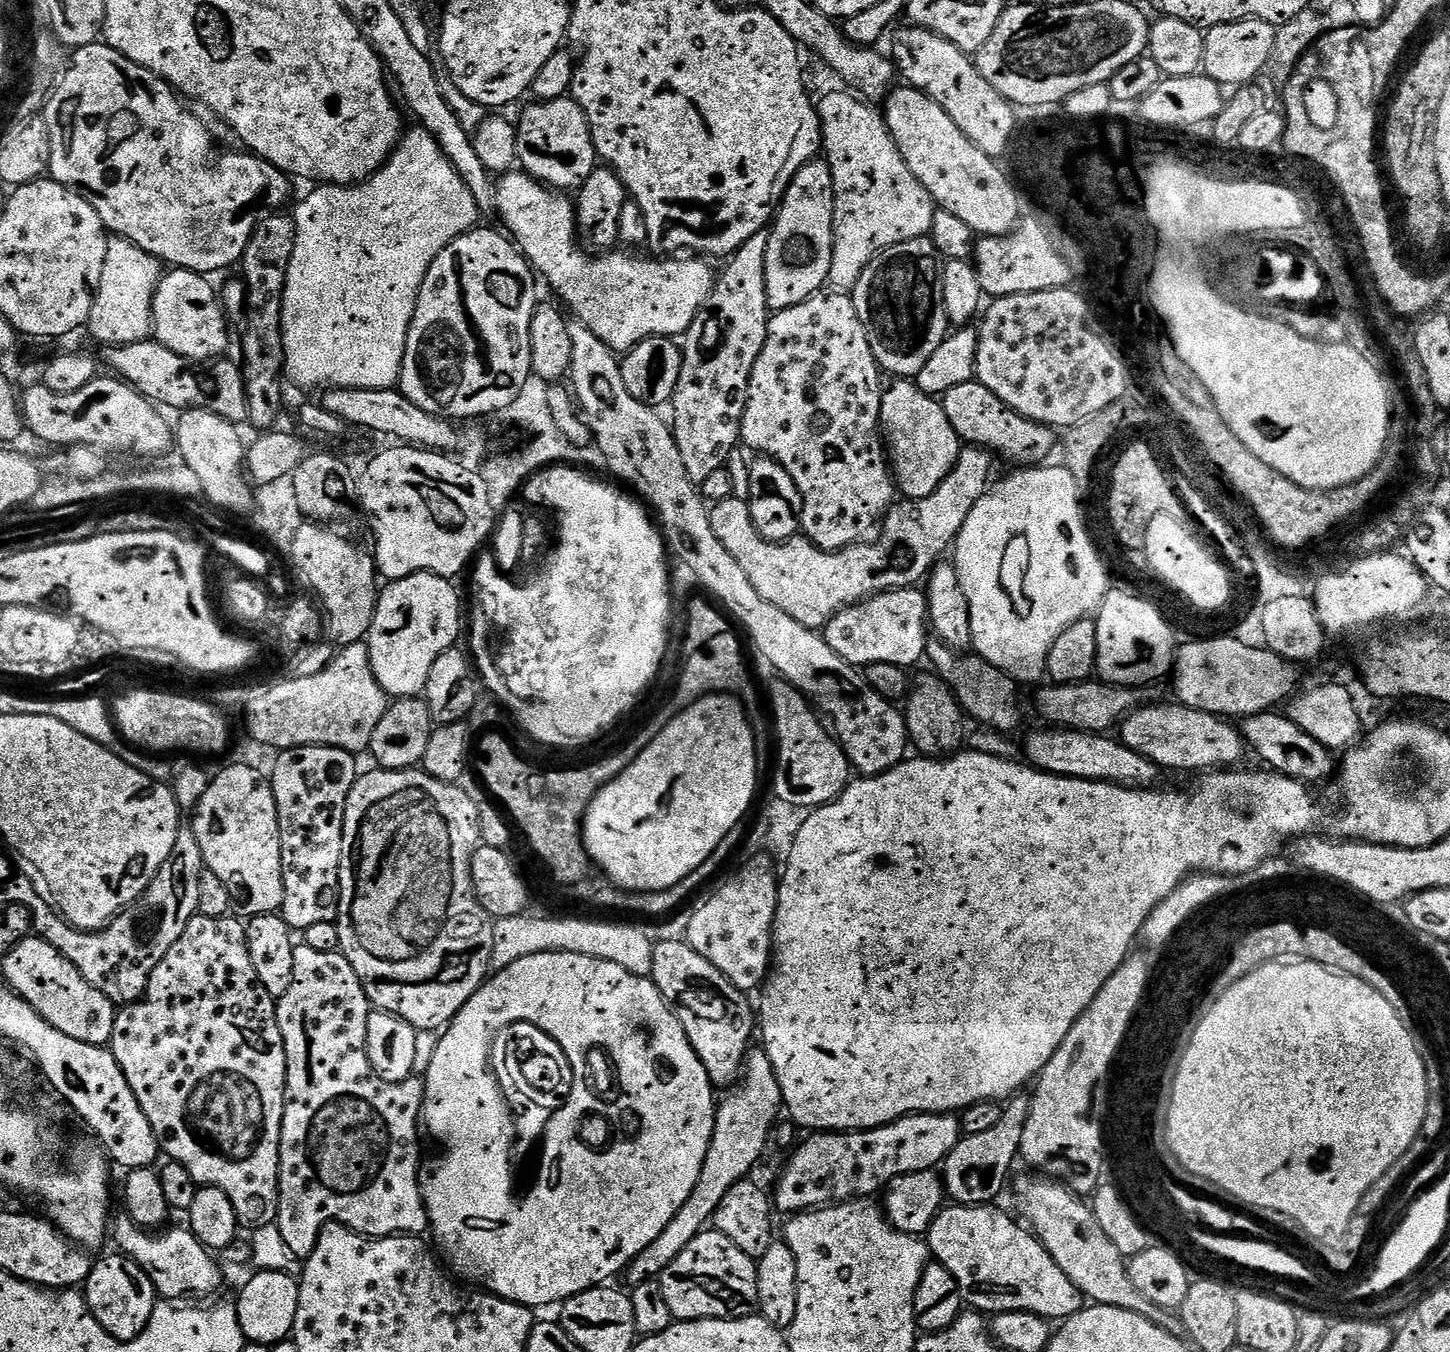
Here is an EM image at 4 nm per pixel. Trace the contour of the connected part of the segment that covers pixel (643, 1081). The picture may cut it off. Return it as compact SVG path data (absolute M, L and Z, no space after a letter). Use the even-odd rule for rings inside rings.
M543 952L542 954L534 954L522 958L518 962L514 962L514 966L504 968L502 971L489 975L481 984L479 990L471 996L466 1002L466 1006L462 1006L462 1010L452 1019L451 1024L443 1029L440 1041L436 1044L436 1049L432 1052L432 1057L428 1060L428 1073L422 1076L424 1082L424 1110L422 1113L422 1124L428 1132L444 1147L444 1153L436 1156L433 1160L425 1159L420 1169L420 1193L424 1195L424 1205L428 1211L428 1223L430 1225L430 1236L436 1239L435 1247L444 1251L443 1259L448 1259L447 1267L461 1281L473 1280L473 1285L479 1286L483 1291L491 1292L494 1296L501 1296L504 1300L509 1300L515 1304L523 1304L524 1307L533 1310L544 1308L547 1304L553 1306L559 1305L561 1302L576 1296L579 1292L585 1292L588 1288L604 1286L609 1283L611 1276L616 1276L625 1271L628 1265L632 1263L633 1258L638 1254L642 1254L642 1250L646 1250L646 1246L650 1246L650 1242L654 1242L654 1238L658 1238L658 1234L662 1234L662 1230L666 1230L666 1226L670 1226L670 1222L674 1218L674 1214L678 1214L678 1210L682 1210L682 1206L686 1202L686 1198L690 1198L690 1190L694 1190L694 1182L698 1182L698 1174L702 1174L702 1162L706 1162L706 1150L710 1150L710 1142L714 1134L714 1122L716 1121L716 1106L718 1103L717 1093L714 1091L712 1079L706 1074L706 1066L702 1066L702 1062L698 1058L698 1054L694 1050L694 1046L690 1046L690 1038L686 1038L686 1030L682 1026L682 1022L677 1018L672 1010L672 1005L665 1000L662 993L656 989L655 984L646 976L635 976L630 974L630 970L622 970L622 966L614 966L614 962L606 962L602 958L590 958L586 954L574 954L573 952ZM516 1023L530 1023L549 1035L562 1048L569 1059L572 1067L570 1070L570 1086L566 1096L558 1098L560 1104L556 1106L544 1106L540 1102L536 1102L532 1096L524 1094L524 1090L520 1089L520 1084L516 1083L516 1078L503 1077L501 1080L498 1096L496 1097L496 1076L488 1069L488 1059L492 1056L492 1039L495 1038L496 1032L503 1033L505 1029ZM504 1184L508 1184L508 1192L504 1191Z

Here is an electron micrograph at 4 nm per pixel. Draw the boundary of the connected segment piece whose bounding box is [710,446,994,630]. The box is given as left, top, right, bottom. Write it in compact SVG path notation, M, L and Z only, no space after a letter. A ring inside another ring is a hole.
M961 447L955 466L950 470L950 474L946 474L942 486L938 486L934 494L926 494L926 498L917 500L900 498L893 503L879 525L880 537L877 538L876 544L857 542L848 548L827 552L803 534L797 534L782 542L768 540L756 529L756 524L751 520L747 499L744 498L715 501L710 508L710 526L714 526L718 542L722 542L722 546L730 550L734 562L738 562L742 570L746 570L746 578L750 578L754 590L758 590L758 594L762 594L766 602L778 606L778 610L786 610L786 614L790 614L794 622L802 622L802 626L823 630L830 618L849 604L869 600L879 592L891 592L897 588L919 585L927 577L932 567L947 553L944 551L947 548L949 551L955 545L956 536L962 530L970 510L974 510L978 498L982 498L988 491L993 479L992 460L994 461L993 453L987 448Z

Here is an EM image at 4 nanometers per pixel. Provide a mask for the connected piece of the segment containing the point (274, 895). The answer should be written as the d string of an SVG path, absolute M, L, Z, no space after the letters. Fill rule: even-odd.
M232 764L213 775L208 781L206 794L196 803L190 831L196 836L198 846L202 850L205 869L218 878L232 891L232 903L244 918L261 916L267 912L279 913L284 901L282 886L282 850L280 849L280 831L278 830L278 814L272 793L269 777L264 776L256 768L248 764Z

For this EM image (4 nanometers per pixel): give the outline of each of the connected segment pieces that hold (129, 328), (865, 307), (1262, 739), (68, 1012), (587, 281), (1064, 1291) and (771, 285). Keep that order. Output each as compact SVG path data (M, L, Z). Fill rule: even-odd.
M113 235L108 242L106 262L102 266L102 278L96 287L86 332L89 332L100 346L133 344L149 339L154 332L152 303L161 275L162 261L158 257L151 256L134 242Z
M928 236L895 244L865 266L850 295L858 314L870 321L874 358L892 378L915 378L950 335L942 296L942 257Z
M1269 710L1258 712L1253 716L1245 716L1242 720L1242 735L1245 743L1262 759L1273 772L1281 772L1284 776L1291 777L1292 780L1302 780L1313 782L1312 780L1324 780L1328 775L1333 775L1334 760L1332 764L1333 753L1322 746L1306 730L1302 730L1287 714L1281 714L1279 711Z
M29 934L18 941L2 959L3 979L23 1000L50 1026L78 1038L78 1042L90 1042L101 1046L111 1045L114 1022L118 1011L102 990L94 990L86 978L63 956L57 948L50 946L39 934Z
M509 170L499 177L495 181L496 186L496 211L498 213L498 220L501 220L505 224L503 227L506 229L507 235L511 237L517 248L524 254L525 260L532 265L533 269L553 288L554 291L560 295L559 303L563 305L565 309L575 319L581 320L586 326L590 326L590 330L594 330L594 334L598 334L598 338L602 342L606 342L606 346L610 346L612 351L617 354L623 354L629 352L634 346L638 346L638 342L642 342L646 338L651 336L671 336L673 338L683 337L688 328L694 322L694 318L700 312L700 307L708 301L712 288L715 286L718 276L717 273L712 273L712 268L707 259L704 258L688 258L692 260L680 260L684 258L653 258L648 256L631 256L631 251L622 250L626 252L620 252L621 250L604 250L599 254L593 254L591 251L583 252L580 249L581 241L578 239L578 209L571 199L568 200L563 191L550 188L547 184L539 181L534 176L529 176L527 172L523 170Z
M953 1203L940 1209L926 1233L928 1251L935 1263L946 1266L946 1270L954 1274L958 1286L966 1290L963 1293L965 1305L981 1314L1033 1312L1045 1316L1050 1322L1063 1322L1079 1312L1082 1297L1078 1286L1074 1286L1074 1282L1062 1274L1058 1262L1054 1262L1052 1255L1044 1249L1044 1243L1037 1240L1015 1215L1007 1216L1002 1209L996 1207L1000 1206Z
M827 159L811 160L790 182L770 225L766 246L766 298L772 312L806 302L828 284L834 254L834 174Z

